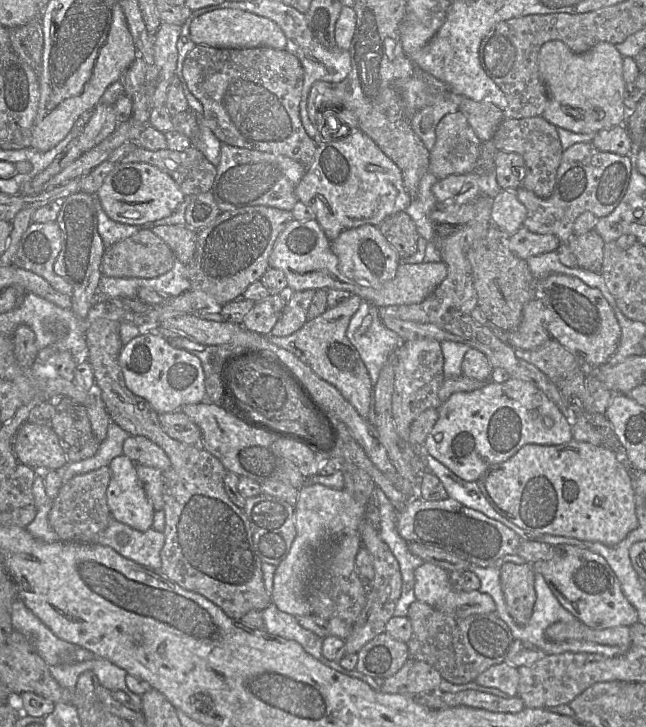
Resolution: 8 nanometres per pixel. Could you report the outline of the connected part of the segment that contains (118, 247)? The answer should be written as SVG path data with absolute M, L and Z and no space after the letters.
M142 228L132 236L120 240L104 251L100 270L102 275L116 278L155 278L168 272L175 255L169 246L151 229Z

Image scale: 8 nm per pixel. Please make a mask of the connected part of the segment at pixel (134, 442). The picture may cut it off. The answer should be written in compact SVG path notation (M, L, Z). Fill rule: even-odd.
M130 435L123 443L123 454L135 464L149 466L161 472L171 465L165 451L145 436Z

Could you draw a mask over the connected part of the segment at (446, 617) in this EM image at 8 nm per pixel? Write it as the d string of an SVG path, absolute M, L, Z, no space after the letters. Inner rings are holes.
M416 600L409 607L408 618L413 628L411 639L407 642L409 656L427 662L440 673L443 679L453 684L474 681L491 666L504 662L515 641L512 631L496 612L459 618Z

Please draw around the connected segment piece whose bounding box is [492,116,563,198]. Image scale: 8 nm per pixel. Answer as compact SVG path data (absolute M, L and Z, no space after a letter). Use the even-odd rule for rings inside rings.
M542 116L521 119L504 118L498 126L492 141L498 151L515 152L523 157L526 173L521 187L533 192L540 198L551 196L563 153L555 125Z

